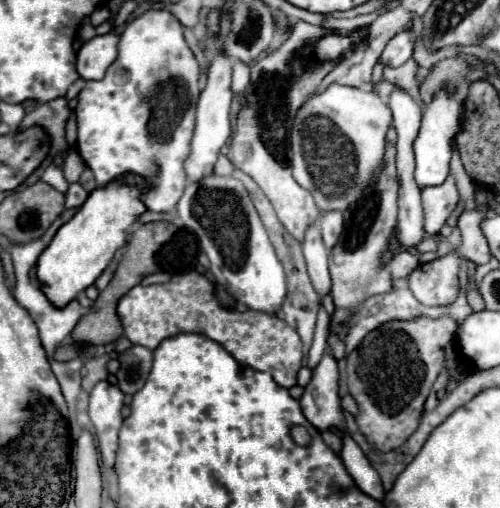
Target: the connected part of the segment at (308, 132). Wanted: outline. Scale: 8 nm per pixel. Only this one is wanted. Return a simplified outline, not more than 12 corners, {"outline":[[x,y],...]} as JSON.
{"outline":[[330,84],[292,124],[296,182],[346,210],[378,176],[392,112]]}

